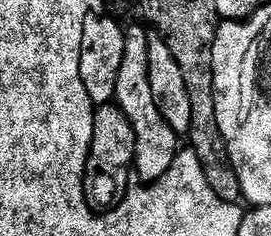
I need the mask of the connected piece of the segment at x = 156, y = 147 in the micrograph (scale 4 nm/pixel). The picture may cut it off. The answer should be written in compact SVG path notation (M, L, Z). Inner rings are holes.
M142 24L127 25L125 32L125 59L121 59L121 75L117 75L117 91L114 104L129 119L135 132L135 159L133 169L139 172L140 182L150 183L161 179L173 167L173 159L181 148L180 134L165 123L157 103L153 99L153 87L149 87L148 30Z

